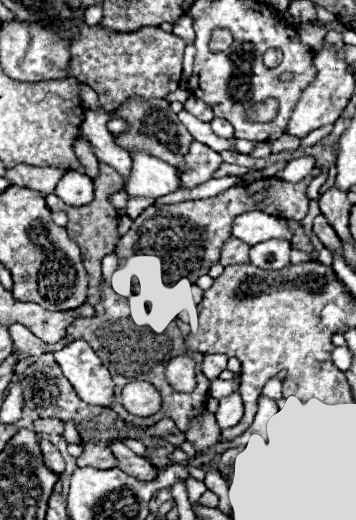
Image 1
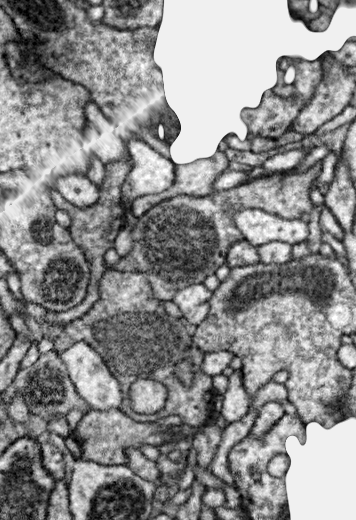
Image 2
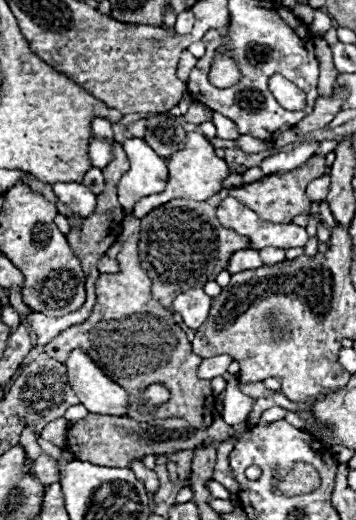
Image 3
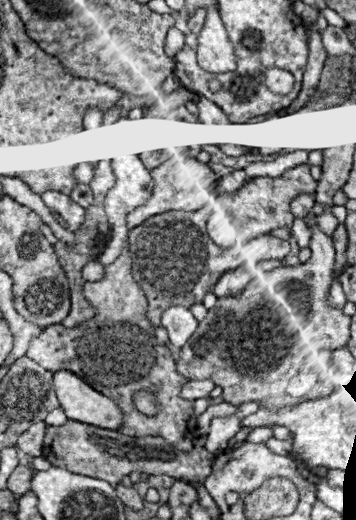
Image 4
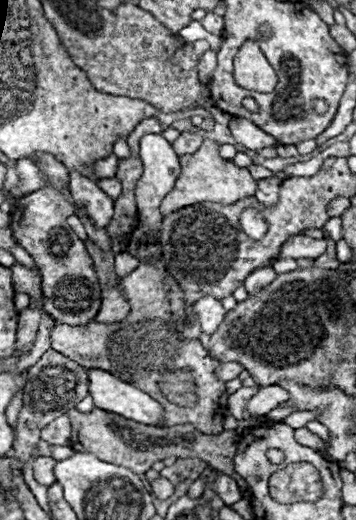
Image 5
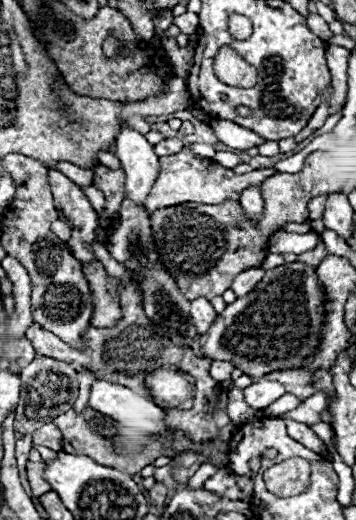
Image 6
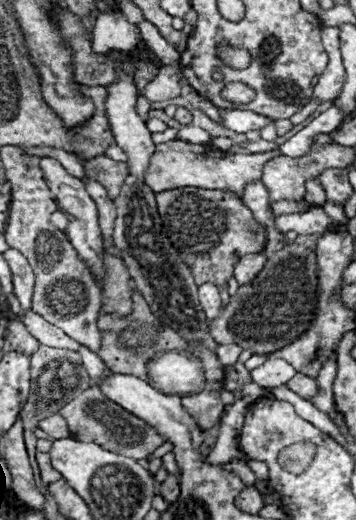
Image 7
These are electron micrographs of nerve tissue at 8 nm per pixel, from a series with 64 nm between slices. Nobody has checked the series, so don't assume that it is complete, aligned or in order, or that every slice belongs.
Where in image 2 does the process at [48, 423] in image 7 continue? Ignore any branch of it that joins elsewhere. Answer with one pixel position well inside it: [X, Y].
[60, 428]

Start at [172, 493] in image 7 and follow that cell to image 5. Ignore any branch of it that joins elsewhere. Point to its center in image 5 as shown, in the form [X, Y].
[162, 488]

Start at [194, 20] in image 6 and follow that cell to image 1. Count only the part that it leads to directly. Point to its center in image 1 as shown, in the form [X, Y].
[183, 28]

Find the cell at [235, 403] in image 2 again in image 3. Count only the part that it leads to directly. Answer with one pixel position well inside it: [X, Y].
[237, 406]

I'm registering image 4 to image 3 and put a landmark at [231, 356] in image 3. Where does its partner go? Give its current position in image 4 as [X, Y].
[213, 379]

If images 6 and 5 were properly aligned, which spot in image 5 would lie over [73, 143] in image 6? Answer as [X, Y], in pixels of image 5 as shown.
[92, 140]

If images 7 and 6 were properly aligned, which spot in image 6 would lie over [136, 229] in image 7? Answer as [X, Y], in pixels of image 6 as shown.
[135, 244]

